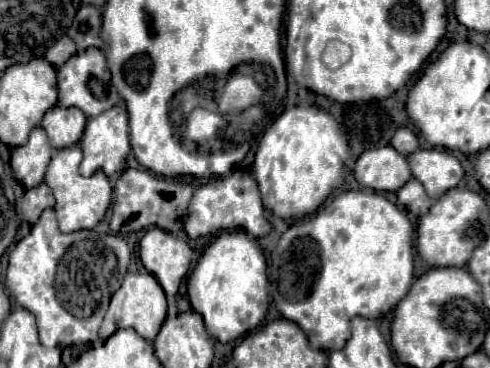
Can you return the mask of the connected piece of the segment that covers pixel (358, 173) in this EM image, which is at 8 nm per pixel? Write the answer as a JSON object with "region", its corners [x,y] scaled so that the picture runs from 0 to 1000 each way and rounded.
{"region":[[[798,397],[745,408],[729,429],[720,473],[737,505],[782,522],[806,522],[839,484],[827,424],[810,418],[810,408],[802,408]]]}

